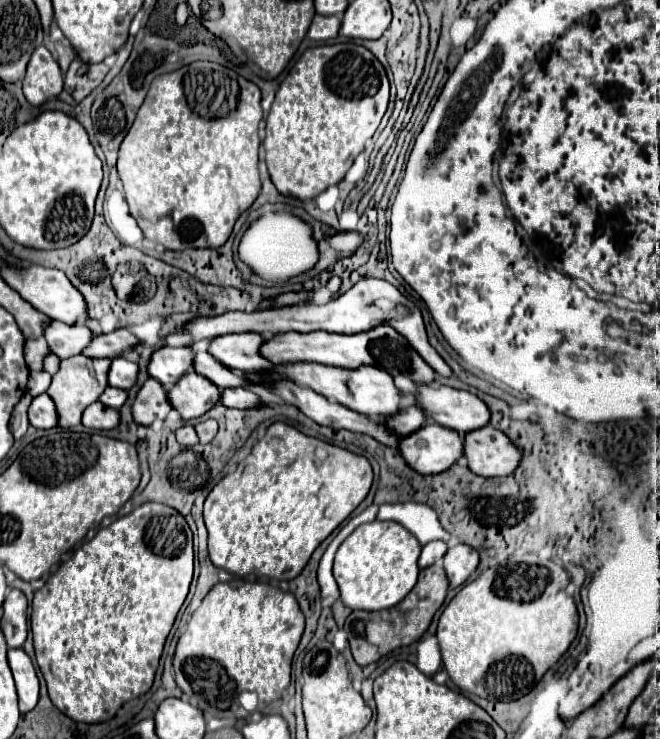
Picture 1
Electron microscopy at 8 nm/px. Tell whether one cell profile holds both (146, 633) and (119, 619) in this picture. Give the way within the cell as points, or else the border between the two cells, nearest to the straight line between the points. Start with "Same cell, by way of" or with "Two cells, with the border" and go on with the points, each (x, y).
Same cell, by way of (146, 637), (128, 627)

